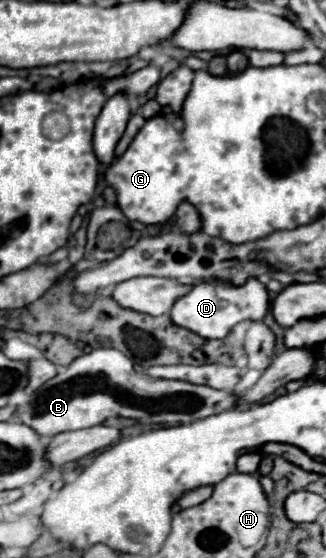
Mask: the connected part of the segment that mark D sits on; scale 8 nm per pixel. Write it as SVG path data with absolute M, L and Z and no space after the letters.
M248 280L244 288L216 288L216 284L198 284L174 302L170 310L170 320L176 326L200 334L202 338L224 338L228 330L238 322L262 320L268 312L268 304L268 290L258 280Z

